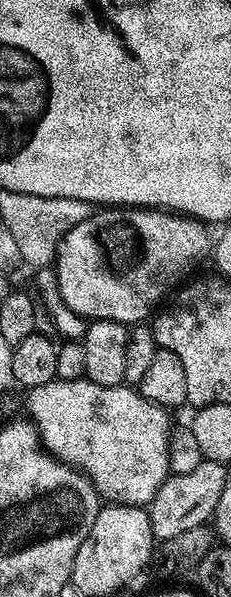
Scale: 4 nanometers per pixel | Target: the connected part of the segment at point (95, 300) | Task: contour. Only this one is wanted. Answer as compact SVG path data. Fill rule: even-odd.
M105 208L96 211L87 218L87 220L83 220L81 224L77 224L75 228L71 229L70 232L64 236L63 243L59 245L59 253L56 254L53 263L56 276L59 280L58 295L69 310L79 314L80 317L86 320L100 318L101 320L113 320L114 322L122 322L124 324L142 323L144 320L152 317L153 311L160 305L158 302L161 301L167 293L170 295L172 291L184 281L182 278L185 277L206 254L208 257L209 251L213 246L213 238L212 235L209 236L207 234L205 229L207 229L206 225L198 219L194 219L188 215L179 215L172 211L161 211L157 208Z

